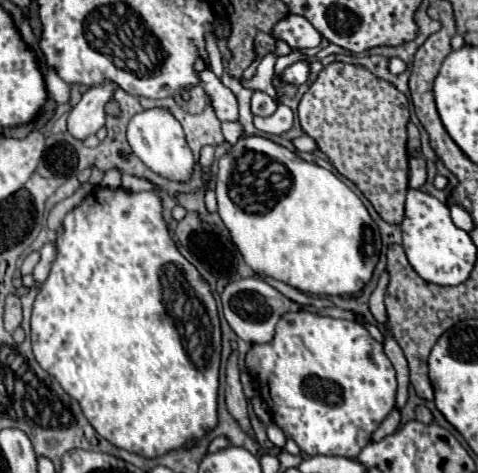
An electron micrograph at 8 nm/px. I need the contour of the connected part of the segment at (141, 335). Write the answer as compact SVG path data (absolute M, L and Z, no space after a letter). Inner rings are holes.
M95 189L85 201L67 213L63 221L63 233L57 237L57 259L53 261L51 273L41 285L41 291L33 305L31 317L31 343L37 363L53 375L67 395L79 401L83 415L109 443L145 457L159 457L173 449L185 447L187 441L201 439L217 427L217 387L219 387L219 357L221 357L221 329L217 317L217 305L209 285L197 269L179 253L169 237L167 223L161 215L161 201L153 191L127 193L123 189Z

